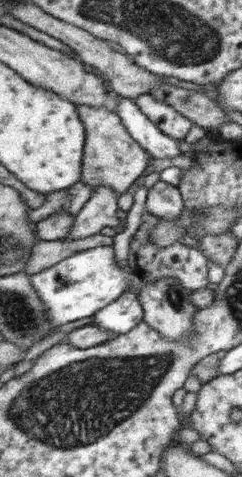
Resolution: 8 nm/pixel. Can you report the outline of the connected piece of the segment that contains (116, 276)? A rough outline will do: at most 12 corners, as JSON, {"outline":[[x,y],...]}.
{"outline":[[112,246],[31,276],[58,327],[130,289]]}

